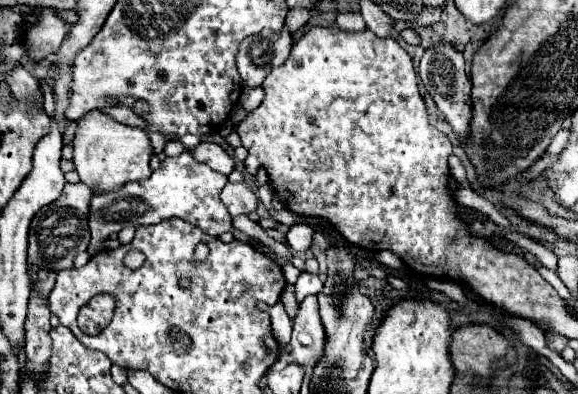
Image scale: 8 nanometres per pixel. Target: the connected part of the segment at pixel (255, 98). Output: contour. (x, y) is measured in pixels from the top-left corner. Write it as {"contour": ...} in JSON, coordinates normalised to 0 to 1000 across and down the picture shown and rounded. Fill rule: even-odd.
{"contour":[[[448,218],[448,223],[438,223],[438,228],[431,228],[427,249],[424,249],[424,244],[417,249],[417,269],[420,269],[424,279],[441,279],[441,274],[452,269],[455,244],[458,244],[458,228],[455,228],[452,218]]]}

